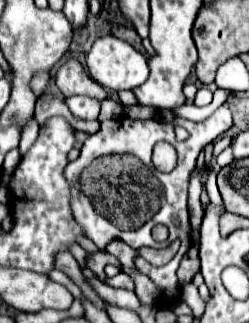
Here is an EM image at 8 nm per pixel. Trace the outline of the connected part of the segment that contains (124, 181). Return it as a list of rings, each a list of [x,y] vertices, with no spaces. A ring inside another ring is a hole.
[[[221,104],[207,120],[203,122],[191,122],[185,118],[179,118],[179,126],[189,130],[189,138],[185,142],[175,140],[173,122],[161,122],[161,120],[133,120],[127,116],[121,116],[117,120],[101,122],[101,130],[89,136],[81,148],[81,156],[75,162],[69,162],[65,168],[65,178],[71,182],[71,208],[77,222],[85,228],[85,234],[89,240],[93,240],[99,248],[105,248],[111,240],[123,240],[131,248],[151,246],[151,248],[165,248],[175,238],[181,240],[181,248],[175,254],[175,258],[157,268],[151,266],[147,260],[135,260],[135,268],[149,276],[159,288],[163,288],[163,300],[167,304],[173,304],[175,298],[179,298],[179,284],[177,284],[177,268],[185,252],[191,248],[191,226],[189,226],[189,212],[187,212],[187,186],[189,178],[195,170],[195,162],[199,152],[211,144],[219,134],[227,132],[231,122],[231,110],[229,104]],[[155,142],[169,142],[175,146],[179,160],[177,168],[171,174],[161,174],[153,168],[151,162],[151,150]],[[173,216],[179,216],[181,226],[177,228],[173,224]],[[163,224],[169,228],[169,238],[165,242],[155,242],[151,238],[153,226]]]

